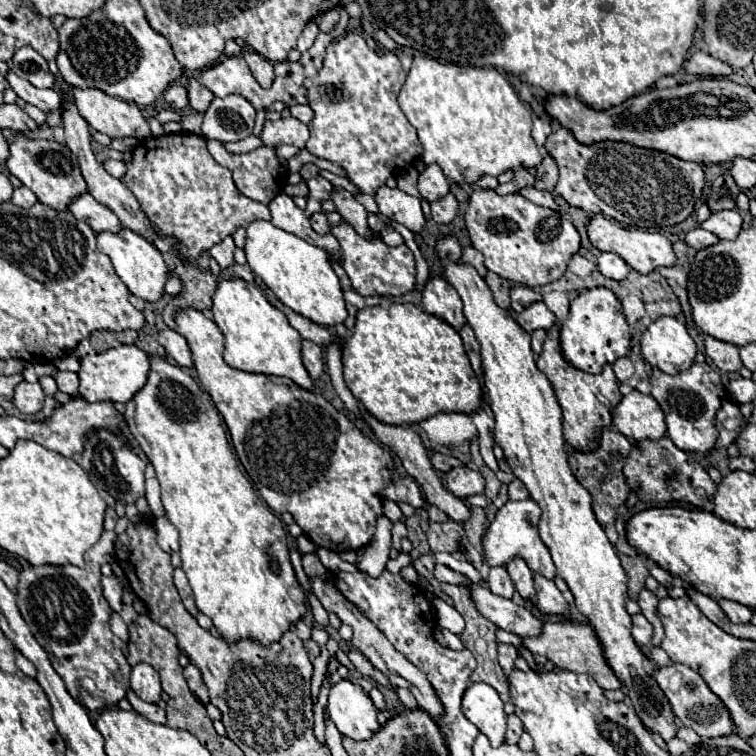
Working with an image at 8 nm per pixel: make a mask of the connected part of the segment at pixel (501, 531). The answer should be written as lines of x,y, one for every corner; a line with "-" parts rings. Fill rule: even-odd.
523,499
523,501
507,501
495,515
493,523
489,525
489,529
485,531
483,537
483,549
485,549
485,561
489,565
505,565
509,563
515,555
523,557
527,561
527,565
535,571
541,573
547,579
555,577
555,563
551,561
551,553
547,549
547,545
543,545
541,537
539,537
539,517
541,517
541,509
537,505
537,501
533,499

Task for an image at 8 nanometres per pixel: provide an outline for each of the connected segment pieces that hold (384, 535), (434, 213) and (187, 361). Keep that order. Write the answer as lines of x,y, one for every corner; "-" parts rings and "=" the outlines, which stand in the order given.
379,517
377,531
369,547
365,547
363,553
357,555
355,567
361,573
367,573
369,577
379,577
389,561
389,549
391,549
391,521
387,517
=
447,193
447,197
441,197
439,201
431,203
431,217
441,225
441,223
449,223
455,215
457,215
459,203
455,199
453,193
=
163,329
163,331
159,333
159,339
157,339
157,341
159,341
159,345
165,347
167,355
177,361
177,365
181,365
181,367
191,367
191,365
193,365
189,345
187,345
187,341
185,341
177,331
173,331
173,329

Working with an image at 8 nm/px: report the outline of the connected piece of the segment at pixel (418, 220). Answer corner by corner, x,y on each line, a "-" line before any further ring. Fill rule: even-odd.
387,185
379,187
373,197
377,201
381,215
405,225
413,233
423,231
425,217
423,217
423,211
421,211
417,197
411,197
411,195
403,193
401,189
389,189

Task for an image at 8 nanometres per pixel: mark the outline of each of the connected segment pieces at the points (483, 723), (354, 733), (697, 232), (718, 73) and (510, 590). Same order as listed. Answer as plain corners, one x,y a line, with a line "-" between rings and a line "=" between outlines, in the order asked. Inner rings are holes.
473,683
463,695
463,713
483,735
489,737
493,747
505,743
507,715
499,693
491,685
=
347,679
331,687
327,709
337,729
355,741
371,739
381,727
371,697
=
697,227
697,229
693,229
693,231
689,231
687,235
685,235
685,243
689,245
689,247
693,247
695,251
699,251
699,249
703,249
703,247
709,247
709,245
715,245
719,239
713,235
713,233
709,233
709,231
705,231
705,229
701,229
701,227
=
695,51
685,61
685,67
683,69
687,73
703,75
703,77
729,77
733,73
733,69
727,63
723,63
721,59
711,57
709,53
703,53
703,51
=
489,567
487,587
491,589
491,593
495,593
495,595
499,595
499,597
505,597
505,599
511,599
513,593
515,593
513,581
511,581
509,573
505,571
505,567
495,567
495,569

